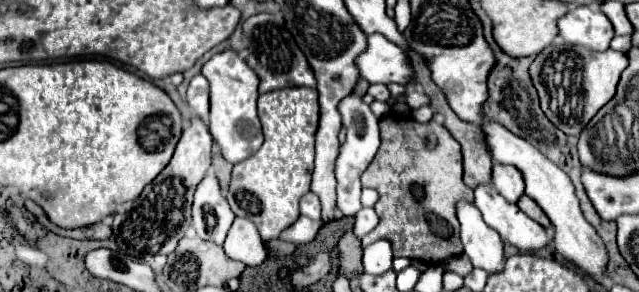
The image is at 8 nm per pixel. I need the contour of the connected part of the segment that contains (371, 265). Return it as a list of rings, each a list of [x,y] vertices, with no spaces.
[[[378,240],[370,246],[364,248],[364,256],[362,256],[362,264],[364,264],[364,272],[368,274],[384,274],[386,270],[392,268],[392,246],[388,240]]]

